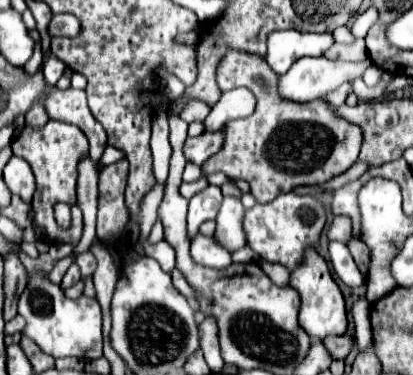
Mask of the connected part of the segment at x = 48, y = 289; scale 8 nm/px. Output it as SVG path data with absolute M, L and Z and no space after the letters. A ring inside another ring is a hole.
M32 277L28 287L24 289L24 293L20 295L18 301L18 313L26 319L26 329L22 329L22 335L30 337L44 353L52 355L52 357L78 357L78 359L98 359L103 356L103 334L102 323L103 316L100 311L100 305L96 299L82 295L80 299L72 301L68 299L62 289L58 285L52 285L48 279L40 279L40 277Z

